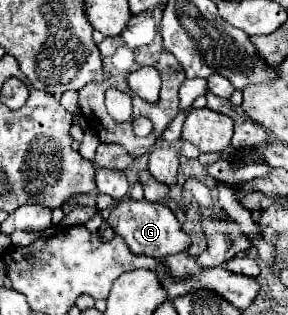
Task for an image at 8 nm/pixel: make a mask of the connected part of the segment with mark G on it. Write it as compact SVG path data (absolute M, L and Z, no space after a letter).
M125 198L115 208L111 208L107 224L113 228L113 232L117 236L121 236L127 242L127 246L133 254L165 258L169 254L185 252L191 244L189 236L181 230L181 224L175 218L175 214L161 202L147 202L147 200L135 202L131 198Z

